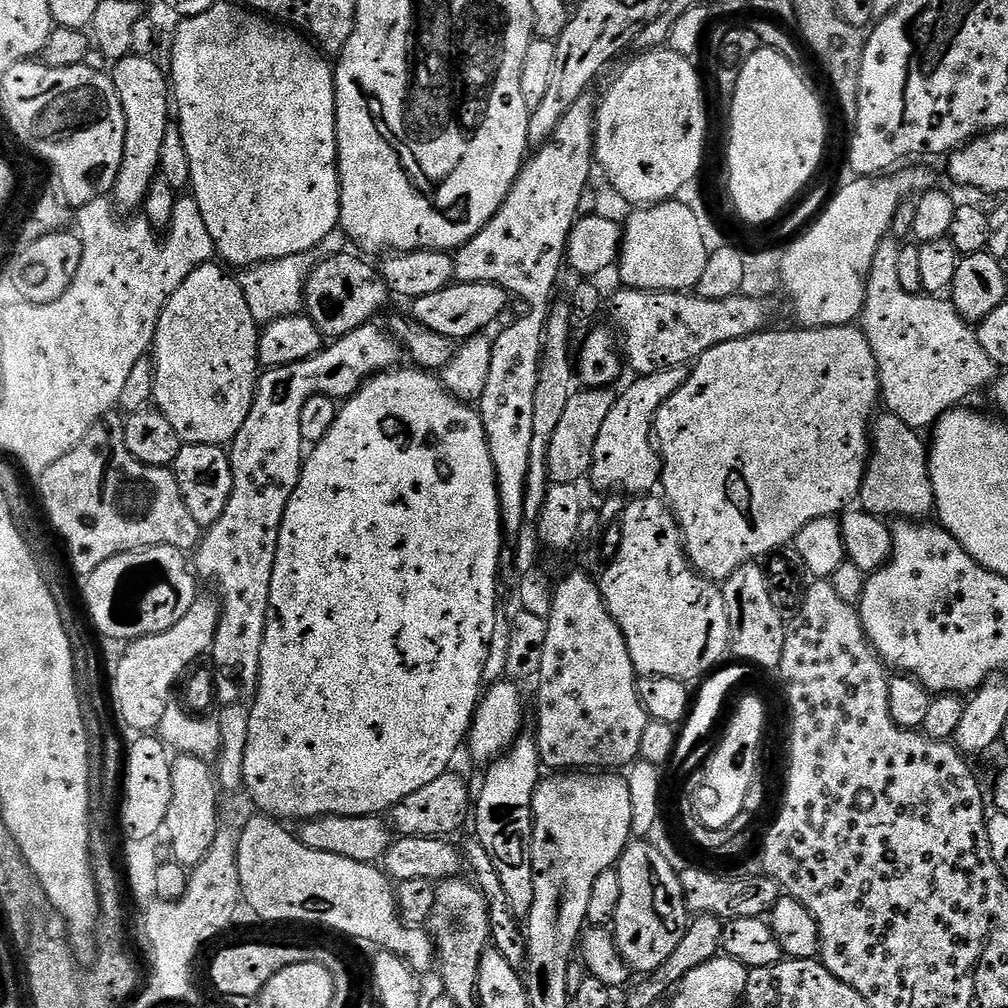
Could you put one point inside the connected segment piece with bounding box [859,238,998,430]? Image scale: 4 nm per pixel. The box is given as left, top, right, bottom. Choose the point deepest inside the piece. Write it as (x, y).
(930, 361)

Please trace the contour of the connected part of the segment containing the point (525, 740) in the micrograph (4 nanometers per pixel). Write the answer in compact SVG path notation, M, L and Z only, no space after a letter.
M531 735L516 737L504 755L487 765L480 797L474 800L474 836L490 854L490 860L498 872L499 881L506 892L507 901L517 918L527 918L530 906L534 906L534 882L532 881L532 799L536 785L542 779L540 751Z

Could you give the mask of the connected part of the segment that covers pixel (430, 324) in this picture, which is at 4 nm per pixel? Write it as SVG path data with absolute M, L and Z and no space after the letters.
M453 282L426 298L418 298L411 305L411 319L419 327L432 330L434 334L446 334L446 338L457 342L468 340L471 336L481 335L508 308L509 293L497 284L461 284Z

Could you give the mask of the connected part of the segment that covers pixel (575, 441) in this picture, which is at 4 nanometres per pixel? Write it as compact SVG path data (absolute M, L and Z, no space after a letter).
M610 388L579 389L566 404L566 411L562 414L562 421L551 439L550 454L548 455L548 476L553 484L575 484L591 473L593 462L594 442L598 433L606 422L606 417L613 409L617 395Z

